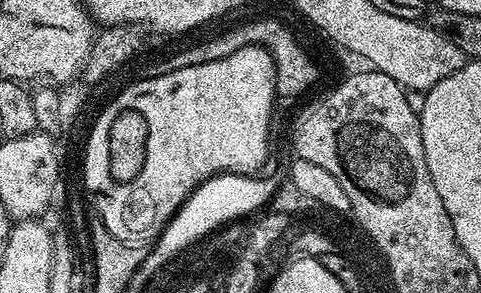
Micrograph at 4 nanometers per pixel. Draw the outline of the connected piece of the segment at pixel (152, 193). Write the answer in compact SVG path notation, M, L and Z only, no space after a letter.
M237 47L230 57L224 57L220 61L208 61L204 65L188 65L184 69L176 69L175 72L166 73L164 76L152 77L148 81L138 81L138 93L134 95L140 99L142 111L146 113L148 126L151 128L151 142L148 143L147 161L140 173L132 181L124 181L114 185L114 191L108 191L106 185L106 199L92 199L92 207L96 215L102 219L108 231L120 242L129 244L150 243L158 238L165 229L167 223L177 213L178 208L185 202L187 196L206 180L211 179L216 173L254 173L262 163L262 146L270 139L270 114L274 111L274 62L272 57L262 47Z

